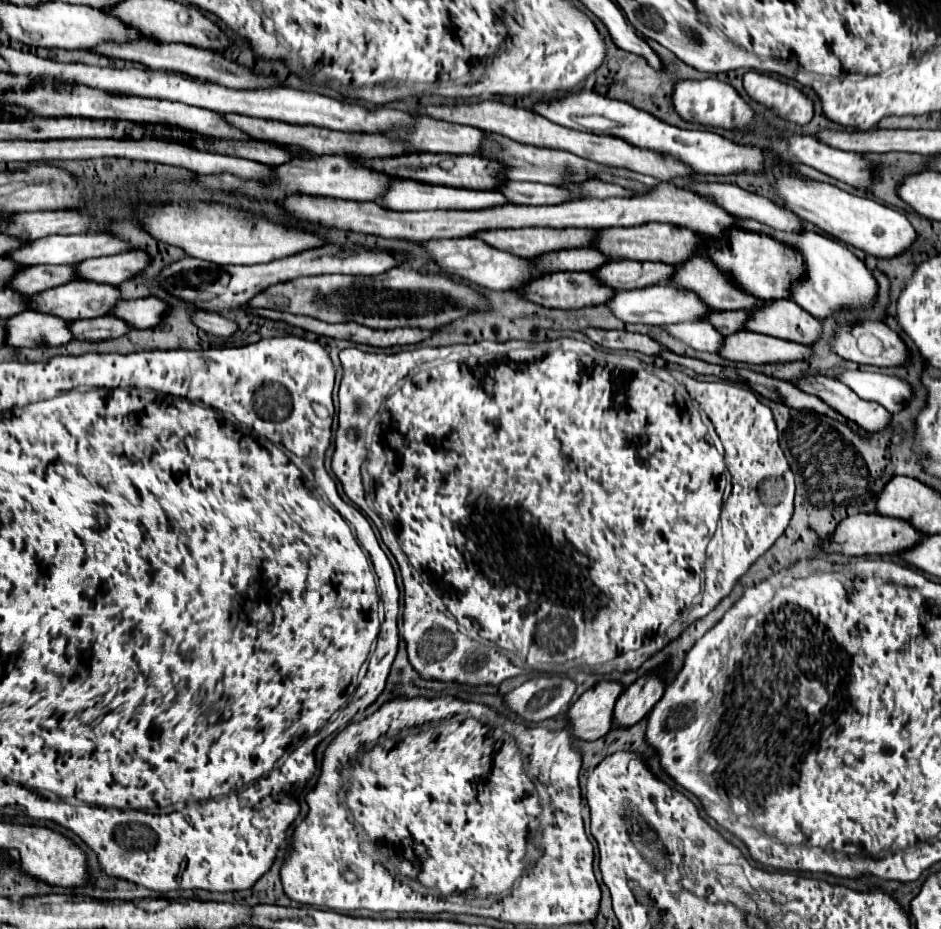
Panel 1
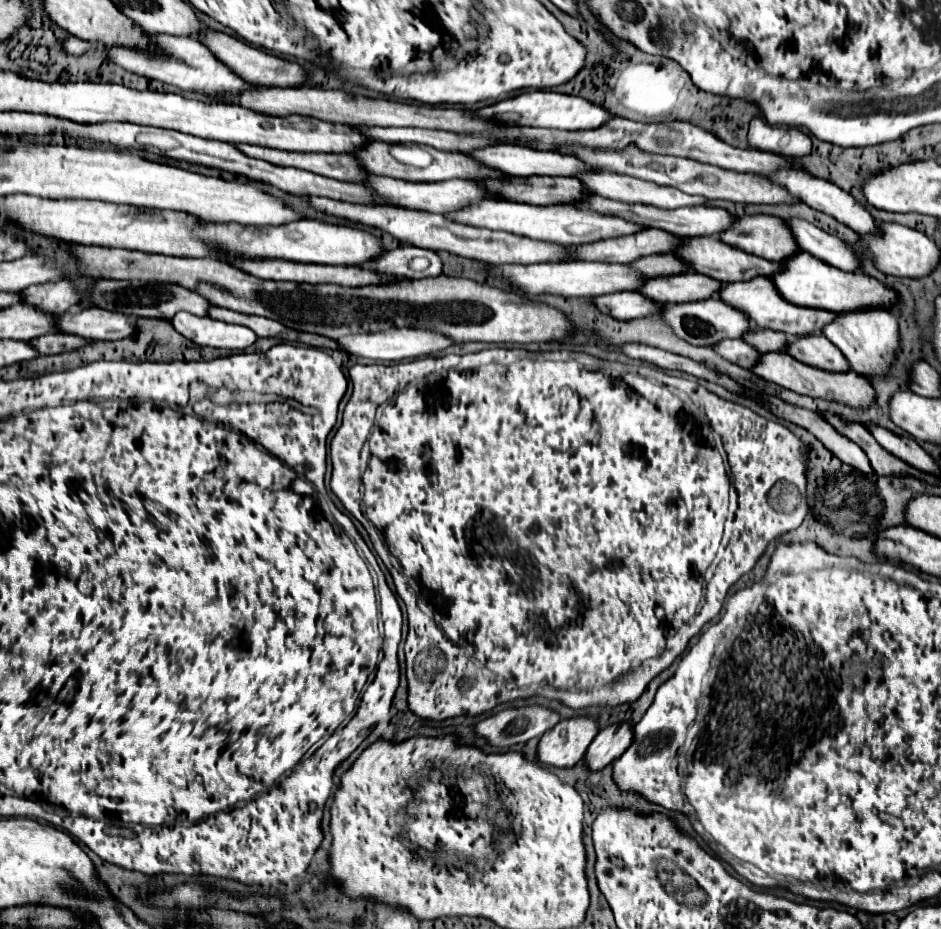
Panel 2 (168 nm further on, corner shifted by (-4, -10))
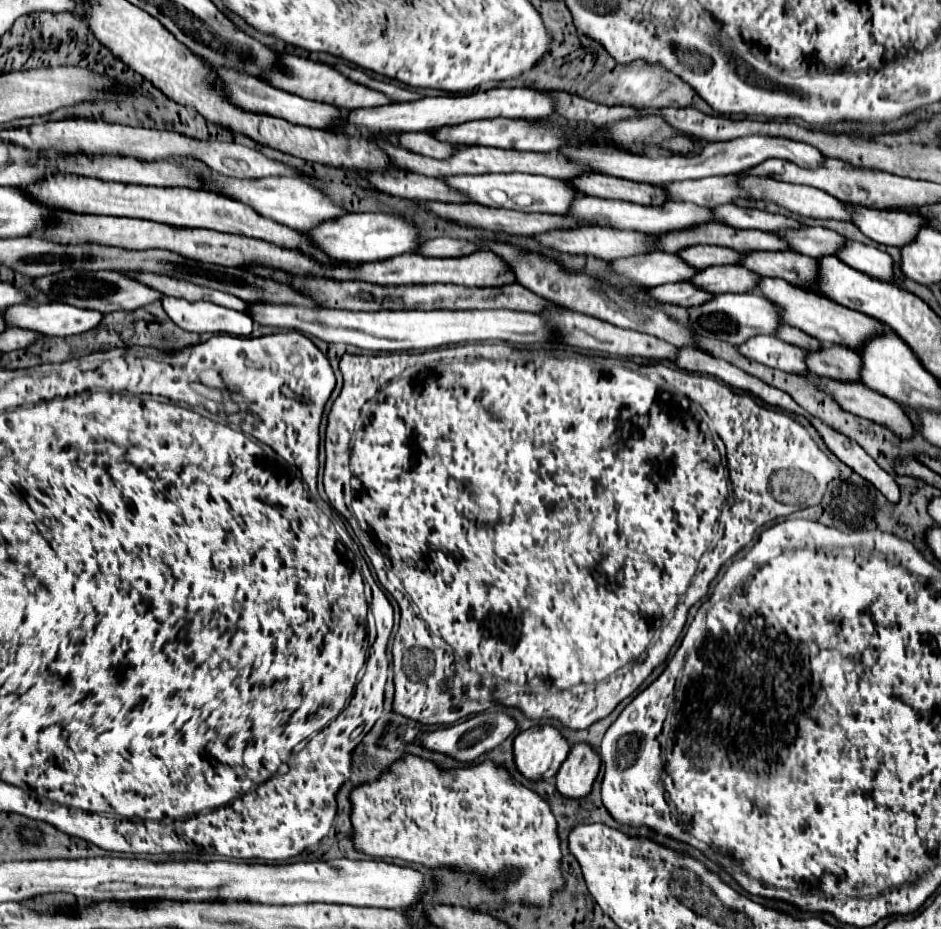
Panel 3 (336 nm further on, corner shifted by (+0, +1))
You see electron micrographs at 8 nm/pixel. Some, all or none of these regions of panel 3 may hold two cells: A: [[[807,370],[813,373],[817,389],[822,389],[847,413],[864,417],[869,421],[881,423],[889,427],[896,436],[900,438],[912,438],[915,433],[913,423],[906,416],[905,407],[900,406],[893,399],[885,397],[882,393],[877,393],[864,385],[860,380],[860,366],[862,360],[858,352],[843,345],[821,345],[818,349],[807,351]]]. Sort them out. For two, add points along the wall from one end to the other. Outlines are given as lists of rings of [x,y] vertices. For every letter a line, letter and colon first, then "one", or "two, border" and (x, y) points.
A: two, border (814, 377), (819, 375), (838, 380), (859, 380)

